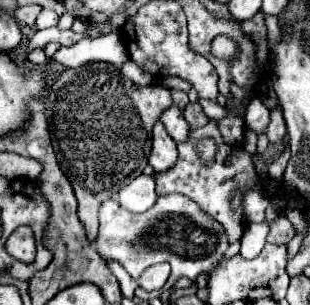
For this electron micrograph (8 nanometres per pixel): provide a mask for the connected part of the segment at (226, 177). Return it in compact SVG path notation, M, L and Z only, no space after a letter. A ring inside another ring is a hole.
M209 120L205 126L201 126L197 130L189 130L187 140L179 142L177 146L179 146L179 158L177 158L175 166L169 168L169 170L165 170L165 172L153 174L155 184L157 184L157 194L165 196L165 194L177 192L177 194L183 194L183 196L195 200L209 216L213 216L225 228L229 244L237 242L243 236L243 224L245 224L245 216L243 216L243 198L245 198L245 192L251 190L251 188L255 188L255 184L259 182L259 176L255 172L255 164L251 160L251 154L245 152L239 146L229 146L223 140L221 132L217 130L217 120ZM203 136L215 138L215 142L219 146L217 158L215 158L215 162L211 162L211 166L203 166L201 158L197 158L195 144L197 144L197 138L203 138ZM235 190L241 190L239 210L231 208L231 196L233 196Z

